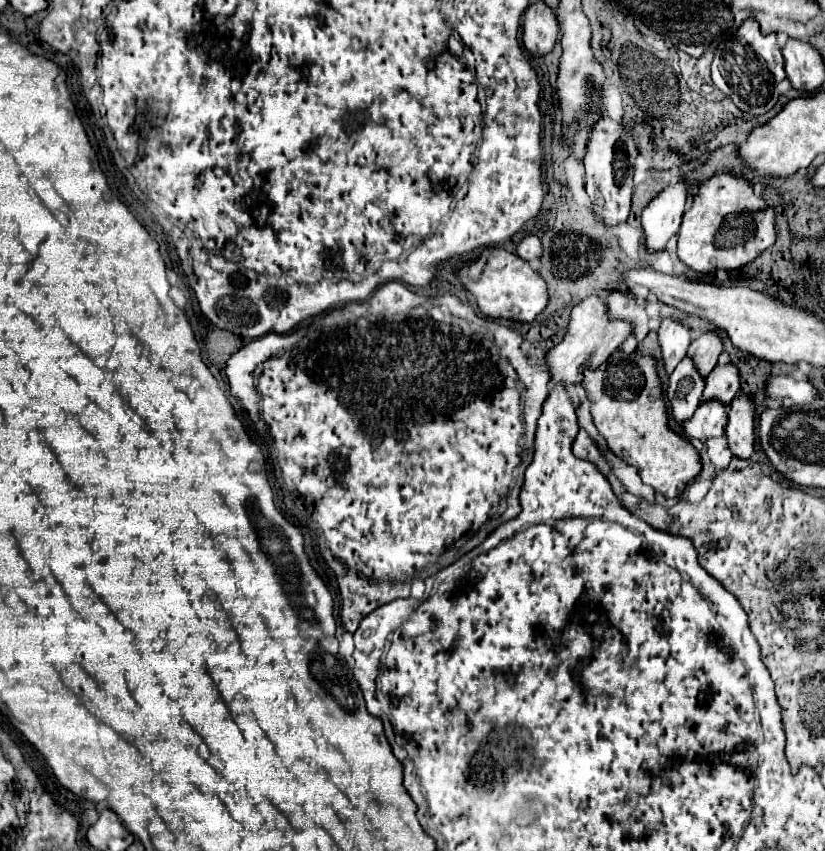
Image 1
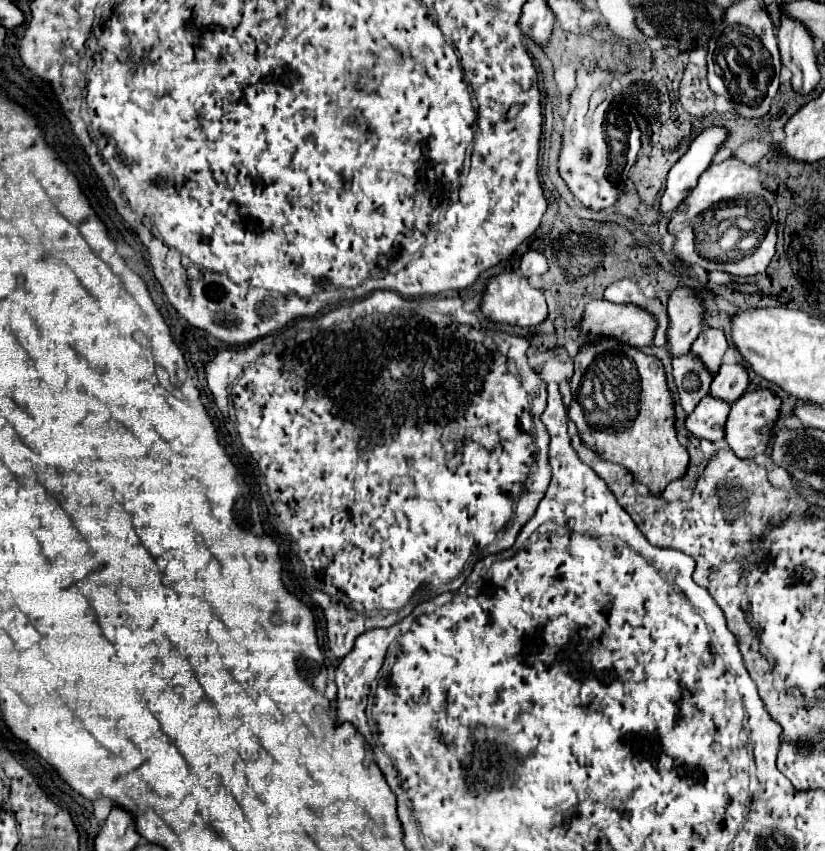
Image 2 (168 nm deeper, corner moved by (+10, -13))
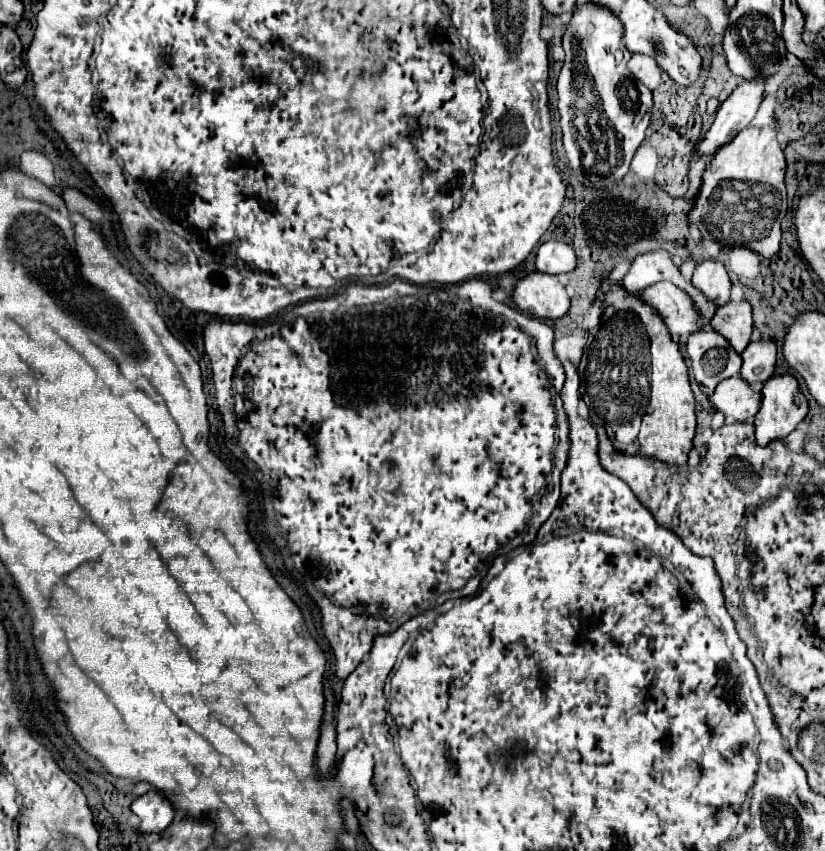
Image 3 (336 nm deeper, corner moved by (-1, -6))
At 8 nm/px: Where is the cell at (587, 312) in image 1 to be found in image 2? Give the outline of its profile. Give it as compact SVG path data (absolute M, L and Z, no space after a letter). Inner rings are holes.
M594 300L586 306L584 316L582 316L582 334L584 334L584 344L588 342L596 342L598 336L618 336L618 340L624 338L626 344L634 344L636 348L648 348L654 340L654 332L656 332L656 318L654 314L650 314L646 308L638 306L638 304L612 304L606 300Z

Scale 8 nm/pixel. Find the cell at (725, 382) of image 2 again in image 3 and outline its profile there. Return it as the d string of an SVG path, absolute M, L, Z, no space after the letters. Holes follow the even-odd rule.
M757 341L757 343L749 343L747 349L741 353L743 365L739 375L743 377L743 381L747 383L765 383L775 369L775 361L777 361L777 347L771 341Z

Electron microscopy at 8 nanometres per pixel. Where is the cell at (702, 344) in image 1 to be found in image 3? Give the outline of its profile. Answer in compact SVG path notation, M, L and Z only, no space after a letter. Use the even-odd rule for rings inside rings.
M747 301L727 303L715 311L709 325L713 331L723 333L723 337L731 341L731 347L741 353L749 345L749 337L753 331L751 305Z

